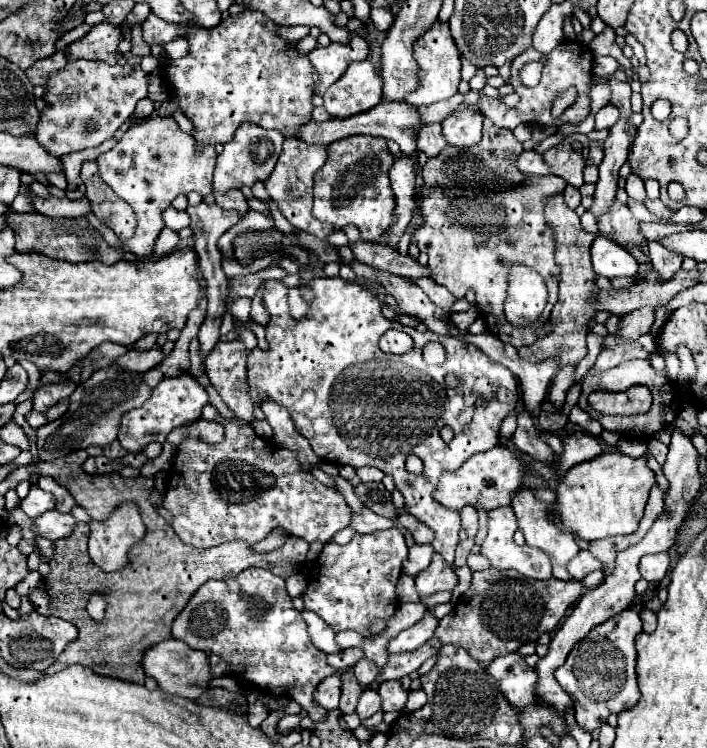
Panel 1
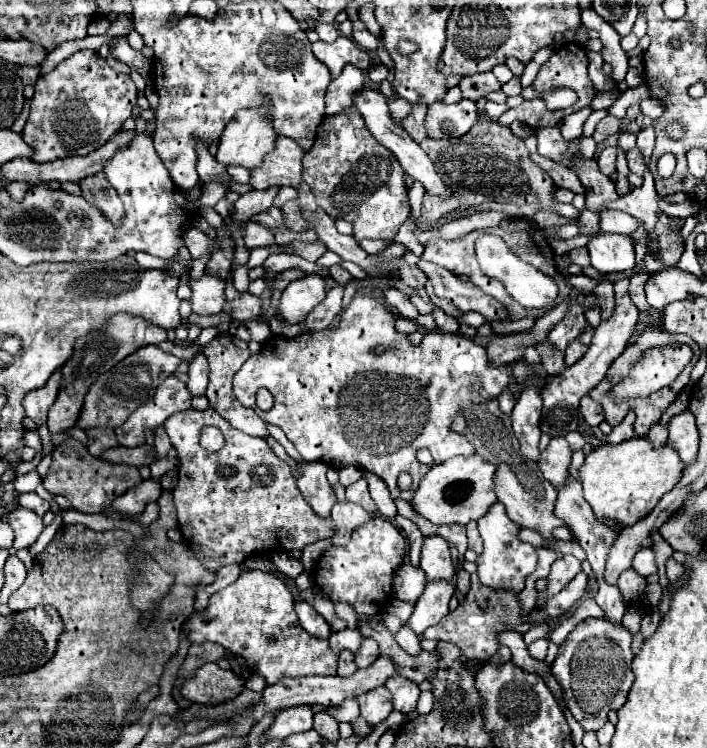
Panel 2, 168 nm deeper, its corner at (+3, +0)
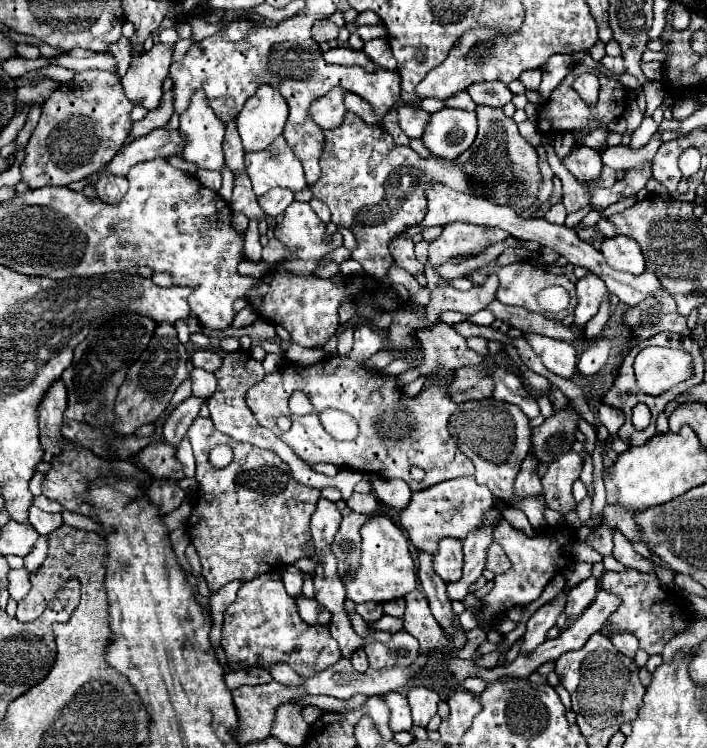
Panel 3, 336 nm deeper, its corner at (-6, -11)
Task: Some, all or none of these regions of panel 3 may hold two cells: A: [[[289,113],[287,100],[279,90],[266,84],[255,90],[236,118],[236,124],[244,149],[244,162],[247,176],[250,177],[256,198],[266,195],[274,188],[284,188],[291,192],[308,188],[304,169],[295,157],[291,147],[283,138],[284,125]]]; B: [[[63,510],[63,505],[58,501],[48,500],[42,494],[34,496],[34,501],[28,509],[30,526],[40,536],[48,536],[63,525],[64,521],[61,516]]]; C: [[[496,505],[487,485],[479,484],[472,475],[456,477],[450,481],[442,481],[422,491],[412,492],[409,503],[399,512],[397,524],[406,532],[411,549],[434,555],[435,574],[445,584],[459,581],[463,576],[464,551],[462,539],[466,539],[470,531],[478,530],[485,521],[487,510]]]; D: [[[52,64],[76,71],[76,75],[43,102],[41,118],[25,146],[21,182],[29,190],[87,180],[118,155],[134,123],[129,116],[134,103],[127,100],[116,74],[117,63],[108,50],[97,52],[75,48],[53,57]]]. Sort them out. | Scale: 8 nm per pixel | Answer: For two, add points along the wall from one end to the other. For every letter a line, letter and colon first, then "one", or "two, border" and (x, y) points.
A: two, border (281, 134), (260, 150), (244, 152)
B: two, border (32, 504), (48, 512), (60, 513)
C: two, border (461, 540), (450, 536), (443, 538), (437, 544), (437, 550), (434, 555)
D: two, border (76, 72), (98, 68), (115, 74)

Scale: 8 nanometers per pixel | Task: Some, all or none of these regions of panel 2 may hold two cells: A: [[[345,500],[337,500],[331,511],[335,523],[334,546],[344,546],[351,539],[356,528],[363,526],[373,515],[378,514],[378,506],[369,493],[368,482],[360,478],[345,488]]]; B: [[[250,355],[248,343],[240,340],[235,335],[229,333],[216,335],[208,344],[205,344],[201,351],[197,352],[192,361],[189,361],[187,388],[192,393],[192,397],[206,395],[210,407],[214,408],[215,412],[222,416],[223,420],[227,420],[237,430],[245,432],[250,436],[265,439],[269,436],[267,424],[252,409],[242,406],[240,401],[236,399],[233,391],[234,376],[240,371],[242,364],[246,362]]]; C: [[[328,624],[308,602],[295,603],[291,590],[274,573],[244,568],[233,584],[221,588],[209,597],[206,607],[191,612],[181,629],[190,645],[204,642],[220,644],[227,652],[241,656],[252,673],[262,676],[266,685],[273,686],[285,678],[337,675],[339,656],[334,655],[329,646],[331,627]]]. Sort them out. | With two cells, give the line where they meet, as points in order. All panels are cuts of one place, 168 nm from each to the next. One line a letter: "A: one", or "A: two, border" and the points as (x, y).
A: two, border (347, 499), (359, 503), (373, 514)
B: two, border (202, 349), (208, 365), (208, 382), (205, 394)
C: two, border (295, 603), (293, 607), (299, 623), (311, 635), (327, 639)

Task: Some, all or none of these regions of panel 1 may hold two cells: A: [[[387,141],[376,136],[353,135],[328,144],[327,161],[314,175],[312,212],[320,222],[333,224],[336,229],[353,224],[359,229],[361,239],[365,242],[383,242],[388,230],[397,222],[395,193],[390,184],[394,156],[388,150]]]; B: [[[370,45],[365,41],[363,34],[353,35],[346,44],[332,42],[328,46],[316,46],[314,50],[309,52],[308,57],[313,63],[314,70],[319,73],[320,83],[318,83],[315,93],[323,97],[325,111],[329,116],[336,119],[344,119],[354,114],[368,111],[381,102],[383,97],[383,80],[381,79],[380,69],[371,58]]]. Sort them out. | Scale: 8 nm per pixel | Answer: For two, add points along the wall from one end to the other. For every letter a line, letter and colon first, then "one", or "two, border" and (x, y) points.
A: one
B: two, border (368, 59), (352, 62), (322, 96)

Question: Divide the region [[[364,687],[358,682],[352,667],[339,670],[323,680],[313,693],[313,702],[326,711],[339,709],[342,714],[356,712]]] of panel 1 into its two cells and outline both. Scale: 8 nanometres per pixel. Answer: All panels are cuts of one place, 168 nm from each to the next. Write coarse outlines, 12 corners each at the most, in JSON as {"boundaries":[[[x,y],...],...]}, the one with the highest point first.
{"boundaries":[[[352,667],[341,674],[338,709],[348,715],[356,706],[364,687]],[[341,674],[323,680],[313,693],[313,702],[326,711],[338,709]]]}

